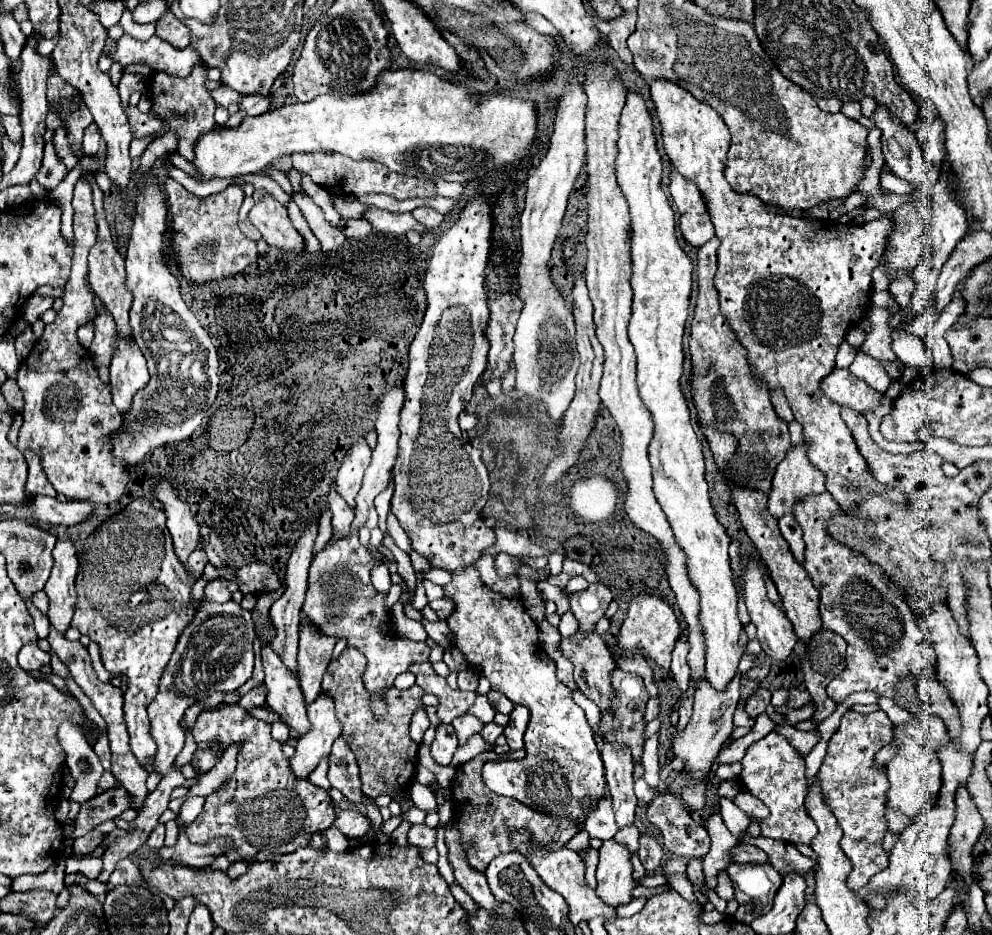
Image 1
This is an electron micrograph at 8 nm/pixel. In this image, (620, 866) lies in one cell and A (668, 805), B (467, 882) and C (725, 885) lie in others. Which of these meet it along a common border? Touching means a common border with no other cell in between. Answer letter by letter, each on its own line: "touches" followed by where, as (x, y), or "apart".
A: apart
B: apart
C: apart

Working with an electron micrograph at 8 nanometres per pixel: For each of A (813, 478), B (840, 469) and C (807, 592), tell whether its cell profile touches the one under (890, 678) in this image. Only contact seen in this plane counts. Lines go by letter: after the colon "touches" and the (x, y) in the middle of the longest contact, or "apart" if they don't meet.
A: touches (805, 499)
B: touches (835, 500)
C: touches (818, 593)

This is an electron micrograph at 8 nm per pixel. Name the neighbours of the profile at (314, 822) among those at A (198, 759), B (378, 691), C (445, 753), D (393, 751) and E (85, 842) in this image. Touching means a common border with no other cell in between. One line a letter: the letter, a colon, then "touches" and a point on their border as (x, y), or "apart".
A: touches (211, 742)
B: apart
C: apart
D: apart
E: apart

